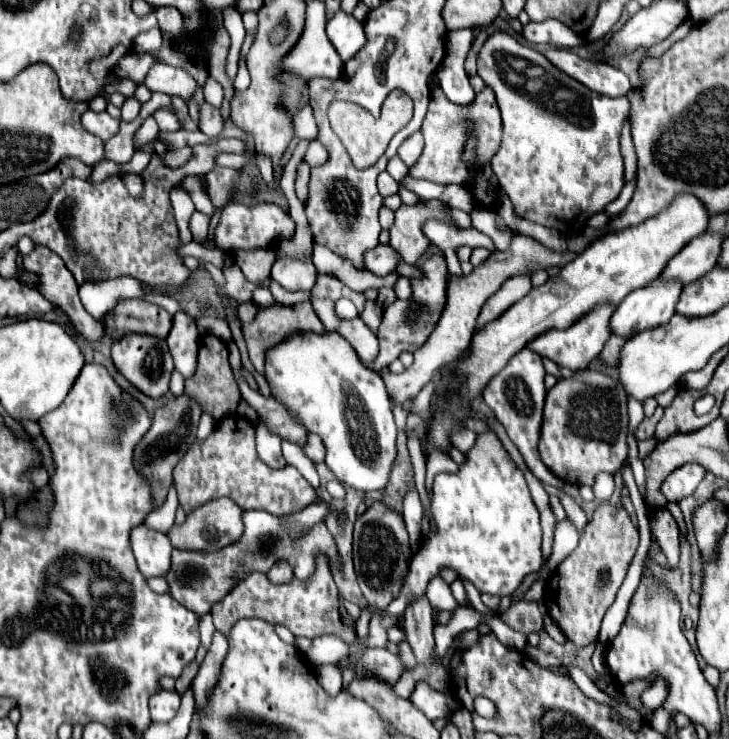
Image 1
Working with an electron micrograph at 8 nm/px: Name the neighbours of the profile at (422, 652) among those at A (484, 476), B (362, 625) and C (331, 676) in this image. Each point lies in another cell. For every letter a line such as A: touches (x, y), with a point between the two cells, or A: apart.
A: touches (407, 605)
B: apart
C: apart

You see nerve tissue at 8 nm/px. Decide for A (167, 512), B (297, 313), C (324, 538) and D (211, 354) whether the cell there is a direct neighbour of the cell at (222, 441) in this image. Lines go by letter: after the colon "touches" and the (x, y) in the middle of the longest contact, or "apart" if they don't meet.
A: touches (176, 492)
B: apart
C: touches (265, 511)
D: touches (225, 416)

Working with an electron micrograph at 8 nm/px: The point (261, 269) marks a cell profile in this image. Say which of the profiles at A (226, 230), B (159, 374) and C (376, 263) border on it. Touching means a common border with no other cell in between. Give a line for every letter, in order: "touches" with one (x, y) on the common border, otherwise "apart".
A: touches (253, 248)
B: apart
C: apart

